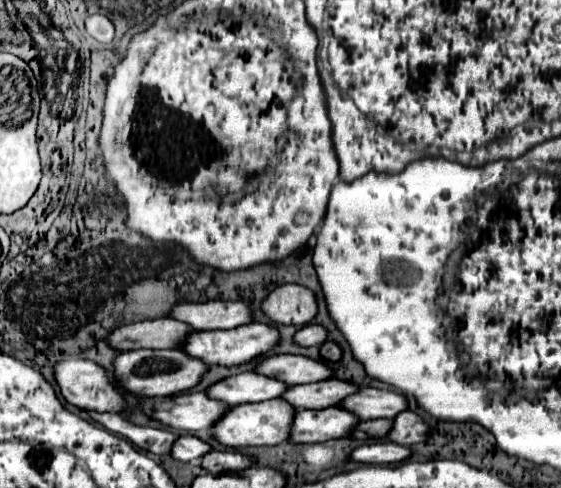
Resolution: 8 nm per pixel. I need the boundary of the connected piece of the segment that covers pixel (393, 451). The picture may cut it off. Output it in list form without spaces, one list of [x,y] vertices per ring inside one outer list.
[[[377,442],[369,446],[359,446],[353,452],[353,460],[367,464],[399,464],[413,454],[411,448],[395,444],[395,442]]]

